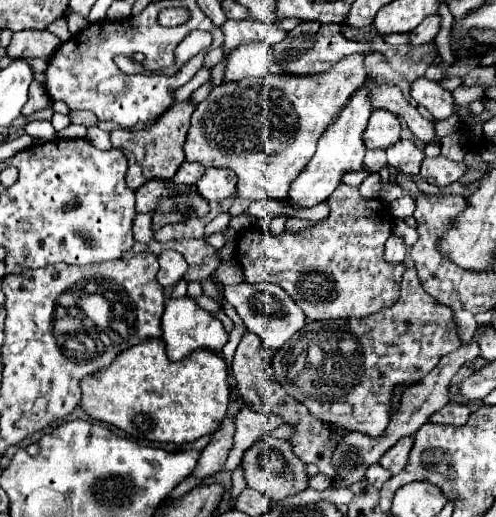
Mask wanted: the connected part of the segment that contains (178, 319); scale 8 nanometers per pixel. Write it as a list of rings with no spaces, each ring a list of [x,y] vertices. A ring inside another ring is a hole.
[[[185,295],[179,299],[167,299],[165,301],[165,313],[161,319],[163,327],[163,341],[167,345],[167,357],[171,361],[179,361],[187,357],[195,349],[209,349],[209,351],[221,351],[223,345],[227,343],[227,331],[223,329],[221,321],[211,315],[209,311],[201,309],[193,297]]]

